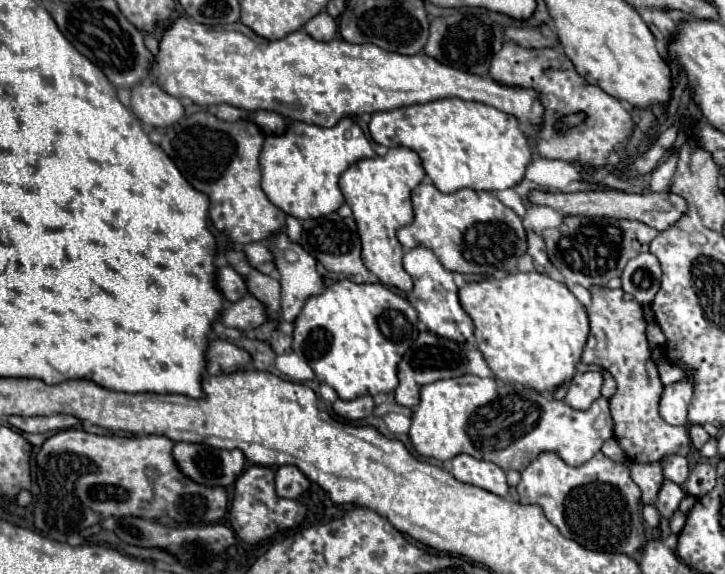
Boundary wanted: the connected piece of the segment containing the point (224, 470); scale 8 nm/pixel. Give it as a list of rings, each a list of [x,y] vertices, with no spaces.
[[[178,442],[174,460],[188,478],[204,486],[232,486],[244,470],[240,450],[218,450],[204,444]]]

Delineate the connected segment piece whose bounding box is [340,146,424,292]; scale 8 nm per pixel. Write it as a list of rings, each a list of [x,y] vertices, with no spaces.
[[[394,146],[388,150],[386,156],[360,160],[340,176],[340,190],[346,198],[346,204],[354,212],[354,220],[362,240],[364,266],[372,274],[376,274],[384,286],[394,286],[402,292],[412,290],[412,278],[408,272],[404,272],[404,250],[396,238],[396,230],[412,224],[414,212],[410,194],[422,182],[422,178],[422,162],[418,154],[406,146]]]

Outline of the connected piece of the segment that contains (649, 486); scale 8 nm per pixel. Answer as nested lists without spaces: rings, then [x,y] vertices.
[[[632,462],[630,472],[632,472],[634,482],[642,490],[642,504],[654,504],[656,502],[656,494],[660,490],[660,484],[664,480],[660,464],[658,462],[654,462],[654,464],[638,464],[638,462]]]

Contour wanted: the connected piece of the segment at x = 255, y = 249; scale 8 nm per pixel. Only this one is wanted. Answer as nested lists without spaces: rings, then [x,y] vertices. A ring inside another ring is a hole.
[[[252,242],[242,246],[242,252],[248,258],[248,264],[252,268],[256,268],[262,274],[274,274],[274,258],[270,254],[270,250],[266,250],[266,246],[262,242]]]

